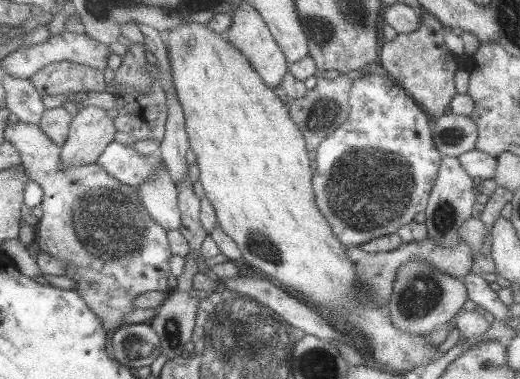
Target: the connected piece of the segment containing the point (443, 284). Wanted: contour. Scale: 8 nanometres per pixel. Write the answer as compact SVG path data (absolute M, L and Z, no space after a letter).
M410 259L398 269L392 297L390 297L387 306L390 321L396 329L410 335L424 335L426 337L430 336L438 326L450 324L450 321L463 310L463 305L468 299L468 289L466 289L466 284L462 278L450 277L444 271L440 273L438 269L434 269L430 265L430 262L422 261L422 259Z

